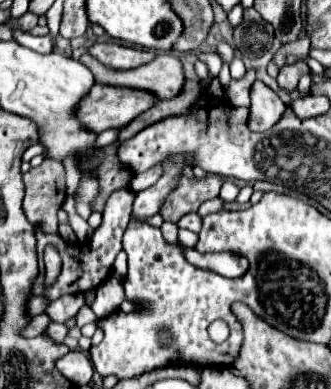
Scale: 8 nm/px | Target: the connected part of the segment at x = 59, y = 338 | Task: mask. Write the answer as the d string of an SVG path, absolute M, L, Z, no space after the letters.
M49 322L49 326L45 328L45 334L47 334L49 338L53 338L55 342L63 342L63 338L67 336L67 328L65 328L65 324Z

